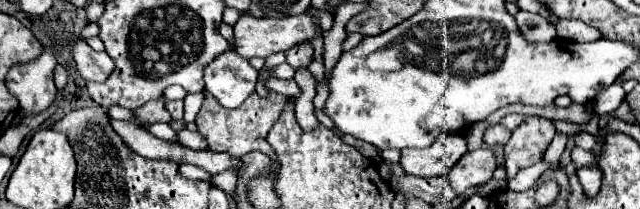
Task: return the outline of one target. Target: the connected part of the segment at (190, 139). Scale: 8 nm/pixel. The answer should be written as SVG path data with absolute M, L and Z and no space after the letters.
M183 128L183 130L177 132L177 140L179 140L183 146L193 148L193 150L205 150L205 148L207 148L207 142L201 138L201 134L199 134L199 132L191 132L191 130L187 130L187 128Z

